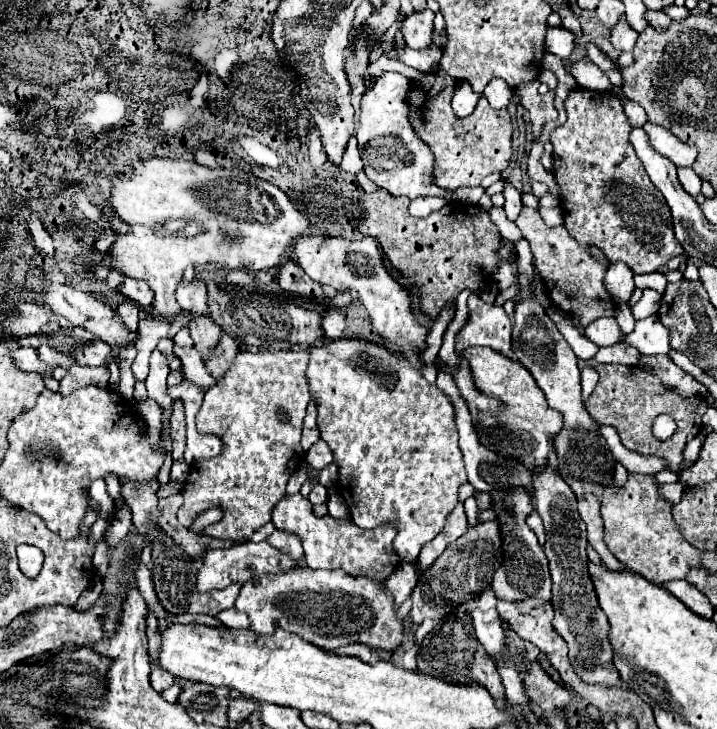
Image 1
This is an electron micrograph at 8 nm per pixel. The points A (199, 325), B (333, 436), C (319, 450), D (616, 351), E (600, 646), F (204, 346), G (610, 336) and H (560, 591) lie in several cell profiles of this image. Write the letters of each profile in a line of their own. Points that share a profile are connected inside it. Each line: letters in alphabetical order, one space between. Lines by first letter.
A F
B
C
D
E H
G

